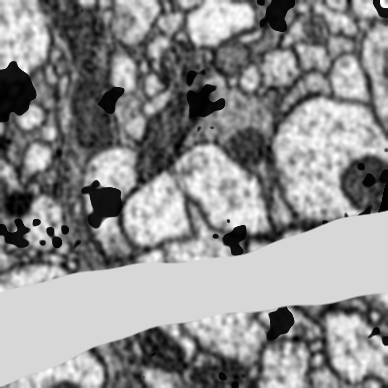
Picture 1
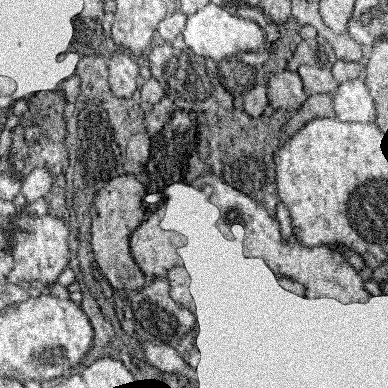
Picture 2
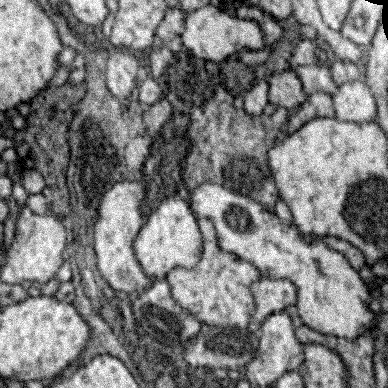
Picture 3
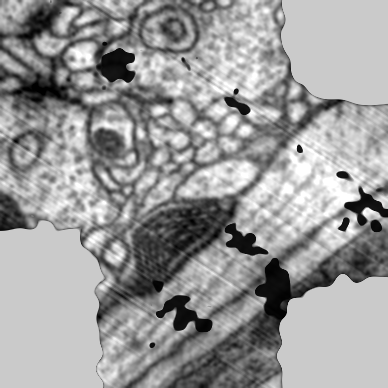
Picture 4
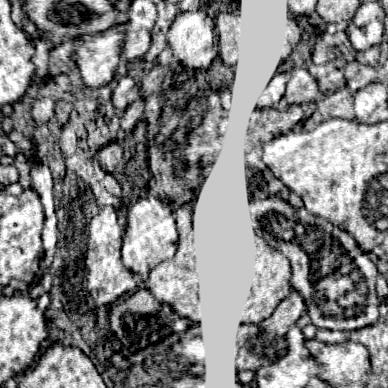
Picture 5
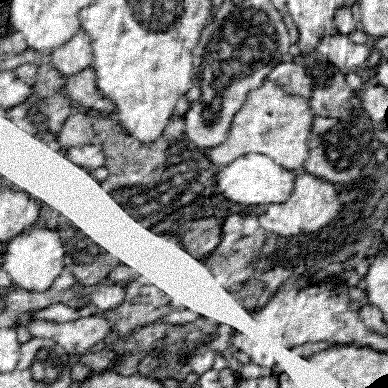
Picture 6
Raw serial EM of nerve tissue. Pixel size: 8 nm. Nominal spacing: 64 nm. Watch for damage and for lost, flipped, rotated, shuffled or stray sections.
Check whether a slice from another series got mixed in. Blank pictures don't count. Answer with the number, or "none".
4

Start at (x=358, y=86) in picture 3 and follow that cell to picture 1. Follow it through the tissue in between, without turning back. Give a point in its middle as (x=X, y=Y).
(x=347, y=78)

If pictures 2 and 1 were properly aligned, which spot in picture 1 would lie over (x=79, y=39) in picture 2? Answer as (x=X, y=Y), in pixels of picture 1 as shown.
(x=78, y=34)

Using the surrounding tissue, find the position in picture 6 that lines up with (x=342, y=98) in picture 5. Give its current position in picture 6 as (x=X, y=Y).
(x=75, y=87)

